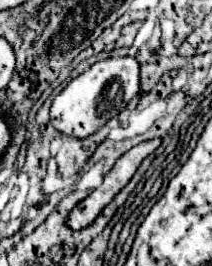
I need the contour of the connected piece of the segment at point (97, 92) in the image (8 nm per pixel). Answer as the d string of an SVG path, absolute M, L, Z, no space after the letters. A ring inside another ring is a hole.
M130 55L116 57L116 59L104 59L88 67L84 73L80 73L76 79L72 79L52 101L50 107L50 119L52 125L70 137L88 137L96 129L100 129L106 121L116 117L126 103L136 97L140 91L138 87L138 61Z

